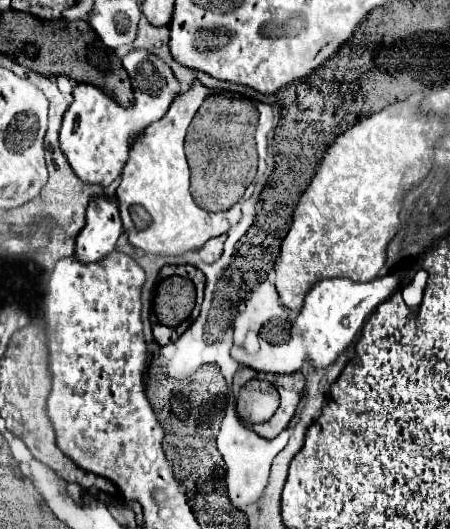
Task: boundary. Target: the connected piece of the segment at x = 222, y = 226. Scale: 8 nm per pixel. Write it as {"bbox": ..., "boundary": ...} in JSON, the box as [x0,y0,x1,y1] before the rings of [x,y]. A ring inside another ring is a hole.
{"bbox":[116,81,240,255],"boundary":[[[194,81],[186,93],[180,93],[180,97],[172,101],[162,121],[150,125],[150,129],[160,129],[160,131],[146,129],[142,137],[134,141],[130,159],[122,173],[122,181],[116,189],[116,199],[118,199],[120,215],[122,215],[124,229],[128,233],[130,243],[142,249],[144,253],[182,255],[186,251],[200,249],[208,239],[226,233],[240,219],[240,203],[232,205],[226,211],[210,213],[210,211],[204,211],[200,205],[196,205],[190,193],[190,169],[184,151],[186,131],[198,107],[210,93],[212,89],[204,87],[200,81]],[[132,203],[144,205],[146,211],[152,215],[152,235],[142,235],[142,231],[134,227],[128,215],[128,207]]]}

